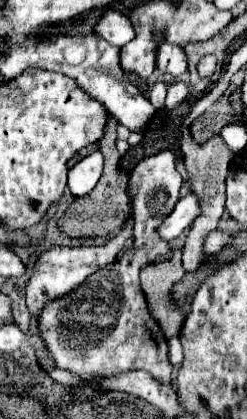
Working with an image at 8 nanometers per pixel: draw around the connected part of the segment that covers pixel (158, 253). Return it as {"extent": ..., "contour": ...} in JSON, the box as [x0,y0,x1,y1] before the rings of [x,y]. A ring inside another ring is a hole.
{"extent":[39,150,181,384],"contour":[[[171,150],[149,156],[135,166],[127,184],[135,218],[133,248],[129,248],[117,264],[109,264],[109,268],[89,276],[87,284],[81,284],[73,296],[65,296],[65,300],[49,304],[51,308],[45,310],[45,316],[39,316],[43,340],[59,368],[81,378],[89,378],[93,374],[117,376],[121,372],[141,368],[161,384],[171,382],[173,366],[169,362],[169,346],[155,318],[149,314],[139,286],[139,272],[143,266],[169,252],[169,244],[157,234],[157,226],[165,214],[173,210],[179,198],[179,188],[181,176],[175,170],[175,154]]]}

